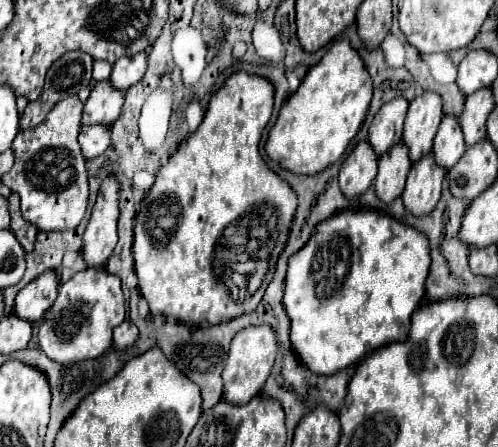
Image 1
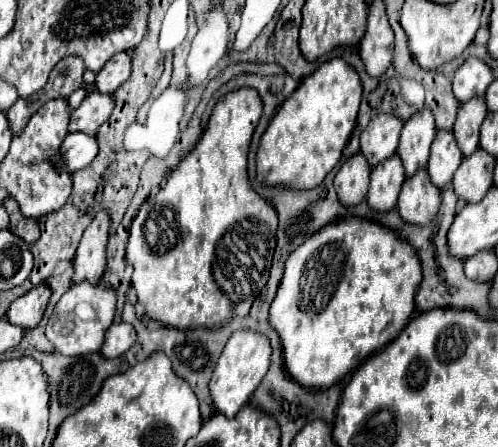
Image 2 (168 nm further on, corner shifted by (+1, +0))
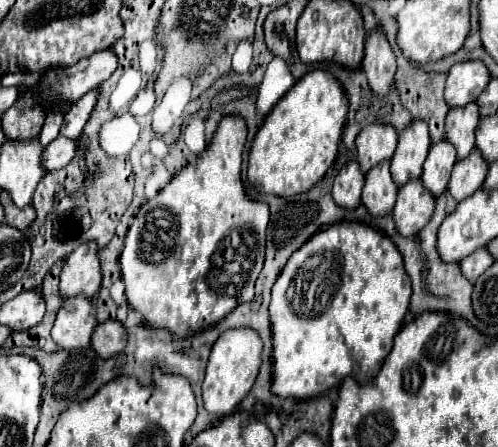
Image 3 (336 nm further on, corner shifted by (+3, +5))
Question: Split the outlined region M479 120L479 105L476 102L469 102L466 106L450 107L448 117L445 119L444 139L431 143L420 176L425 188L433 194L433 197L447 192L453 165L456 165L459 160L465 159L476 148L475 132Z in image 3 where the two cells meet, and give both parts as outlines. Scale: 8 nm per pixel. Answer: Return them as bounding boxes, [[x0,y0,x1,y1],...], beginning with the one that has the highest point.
[[444,102,479,161],[420,139,457,197]]

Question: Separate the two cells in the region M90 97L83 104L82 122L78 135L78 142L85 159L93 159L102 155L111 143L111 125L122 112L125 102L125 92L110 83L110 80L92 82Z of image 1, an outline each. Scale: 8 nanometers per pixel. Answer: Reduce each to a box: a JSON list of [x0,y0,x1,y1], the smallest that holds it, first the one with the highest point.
[[81,80,125,125],[78,125,111,160]]

